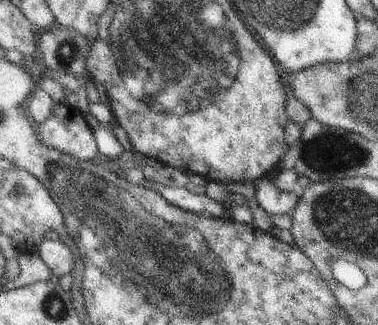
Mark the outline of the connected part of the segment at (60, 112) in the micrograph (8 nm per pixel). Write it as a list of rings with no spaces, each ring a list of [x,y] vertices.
[[[67,102],[54,104],[48,118],[37,130],[37,139],[44,146],[75,159],[89,161],[99,152],[94,131],[85,115]]]

